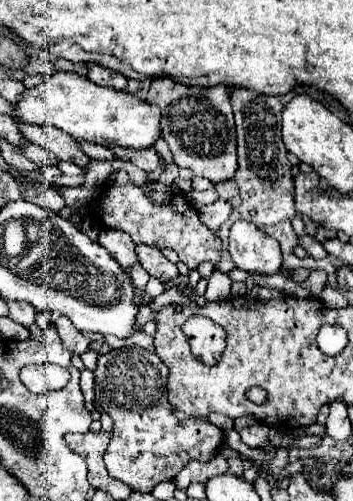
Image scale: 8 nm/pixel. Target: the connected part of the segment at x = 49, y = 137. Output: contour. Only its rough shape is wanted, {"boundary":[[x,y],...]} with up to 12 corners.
{"boundary":[[20,124],[24,138],[50,150],[58,160],[88,168],[86,156],[56,128]]}

